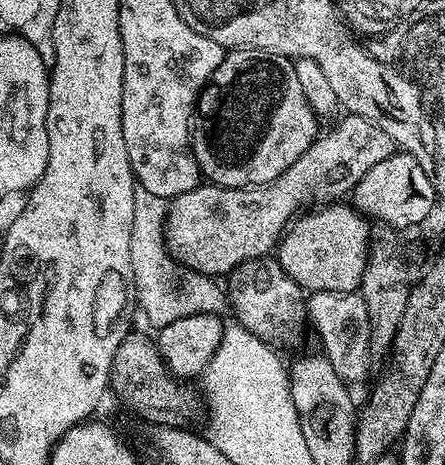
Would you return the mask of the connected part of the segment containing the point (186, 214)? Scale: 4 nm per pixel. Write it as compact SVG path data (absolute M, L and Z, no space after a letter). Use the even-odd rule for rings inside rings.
M344 115L344 120L332 132L320 135L281 174L272 184L259 184L256 188L222 188L210 182L200 183L199 187L185 194L174 197L170 201L165 221L165 247L172 261L180 260L184 269L198 272L200 276L212 278L226 277L247 260L261 260L270 257L276 251L279 239L287 230L287 225L308 207L310 200L319 206L328 202L339 202L343 196L352 191L355 185L377 166L377 162L385 162L385 158L395 155L397 145L390 132L381 130L369 118Z

